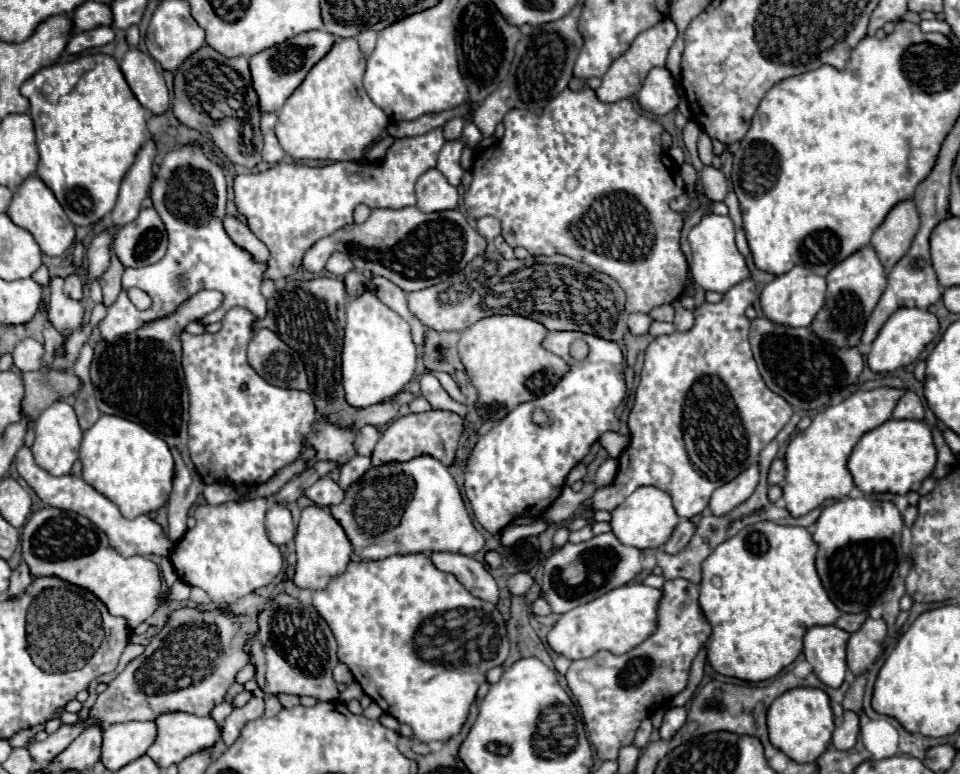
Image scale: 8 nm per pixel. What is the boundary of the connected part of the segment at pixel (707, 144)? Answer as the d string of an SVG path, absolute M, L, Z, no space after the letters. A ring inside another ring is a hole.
M700 131L700 137L698 137L698 155L700 155L700 161L704 165L710 165L712 163L712 139L708 137L706 131Z

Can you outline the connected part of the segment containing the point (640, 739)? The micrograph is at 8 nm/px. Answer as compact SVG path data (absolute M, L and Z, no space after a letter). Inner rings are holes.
M648 717L645 720L643 720L636 731L633 744L639 749L646 747L647 744L650 742L650 737L654 730L654 727L650 719L651 718Z

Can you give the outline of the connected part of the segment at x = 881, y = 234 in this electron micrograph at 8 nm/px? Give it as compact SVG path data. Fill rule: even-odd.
M908 199L898 203L888 213L884 223L872 233L870 245L876 249L876 255L884 265L886 273L890 273L892 267L906 255L918 227L920 227L920 217L916 205Z

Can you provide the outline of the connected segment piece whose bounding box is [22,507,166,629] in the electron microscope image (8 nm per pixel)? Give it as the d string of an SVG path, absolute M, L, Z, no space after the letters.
M44 507L40 511L34 511L22 529L22 559L28 563L34 577L56 575L68 583L76 583L78 587L92 591L108 607L108 611L112 615L124 617L128 621L130 629L136 629L162 603L166 603L166 599L160 599L162 583L160 583L160 571L158 571L156 563L142 555L134 555L134 557L118 555L110 547L108 537L90 519L86 519L78 513L70 513L70 511L62 511L62 509L54 509L54 507Z

